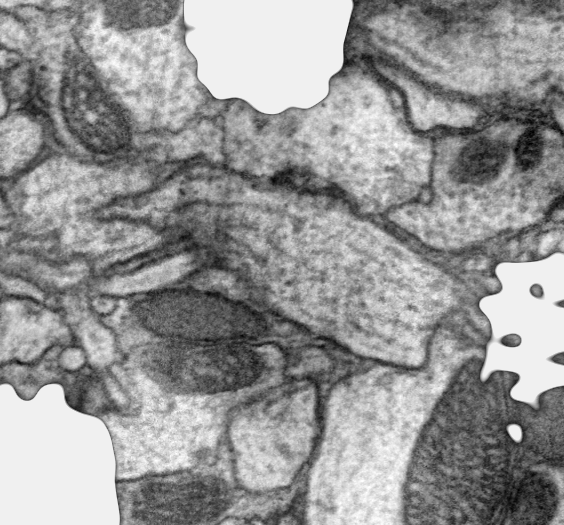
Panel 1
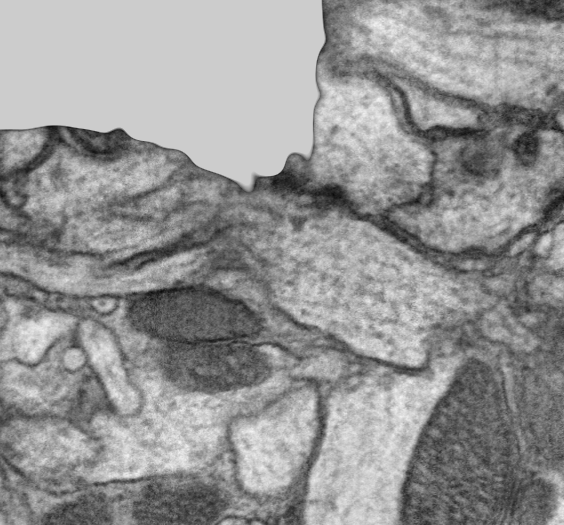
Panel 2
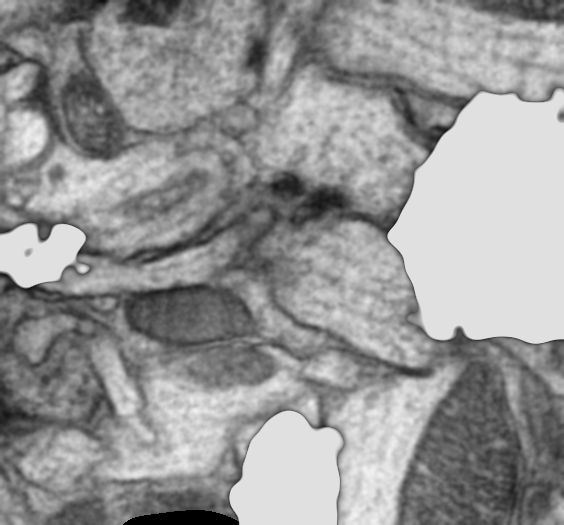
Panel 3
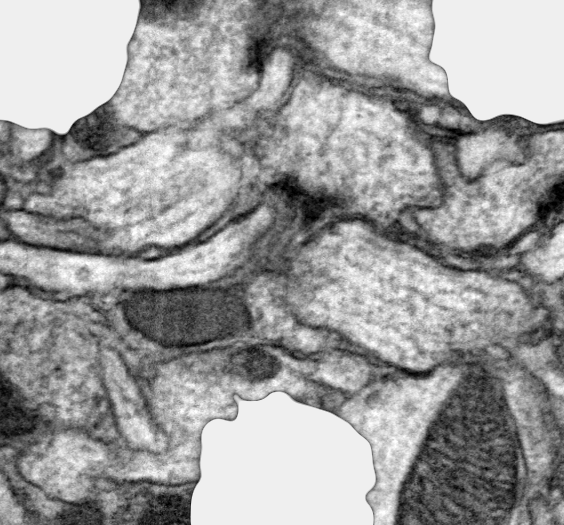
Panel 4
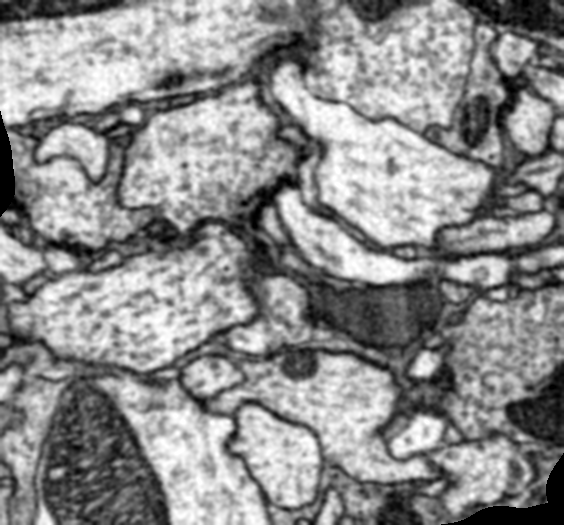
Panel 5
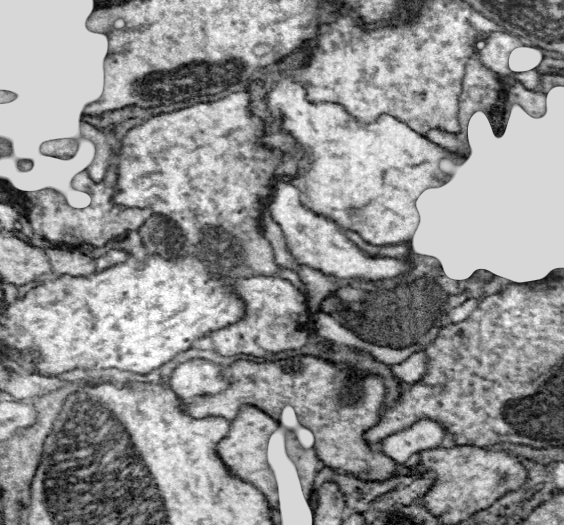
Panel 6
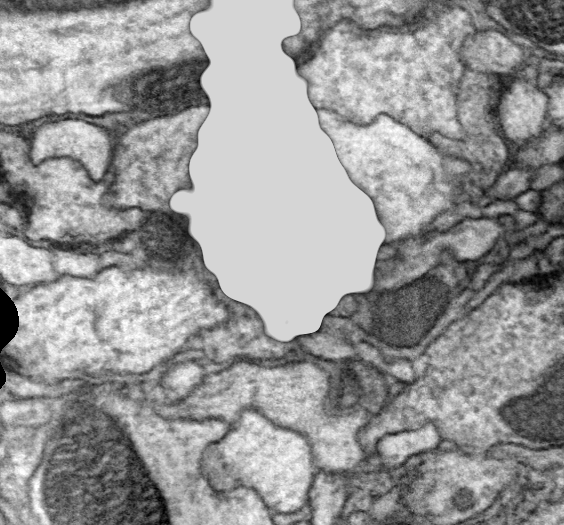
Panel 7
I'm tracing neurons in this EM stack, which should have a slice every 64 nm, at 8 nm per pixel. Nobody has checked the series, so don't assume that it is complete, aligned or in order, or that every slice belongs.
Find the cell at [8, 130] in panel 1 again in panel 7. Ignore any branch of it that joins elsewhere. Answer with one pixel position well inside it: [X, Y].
[520, 110]

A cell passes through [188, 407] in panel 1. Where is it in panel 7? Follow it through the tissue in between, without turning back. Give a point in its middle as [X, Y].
[291, 398]

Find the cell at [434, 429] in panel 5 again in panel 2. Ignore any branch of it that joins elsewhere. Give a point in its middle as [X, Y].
[104, 354]

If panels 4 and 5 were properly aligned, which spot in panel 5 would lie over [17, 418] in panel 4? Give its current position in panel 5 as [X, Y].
[546, 418]

